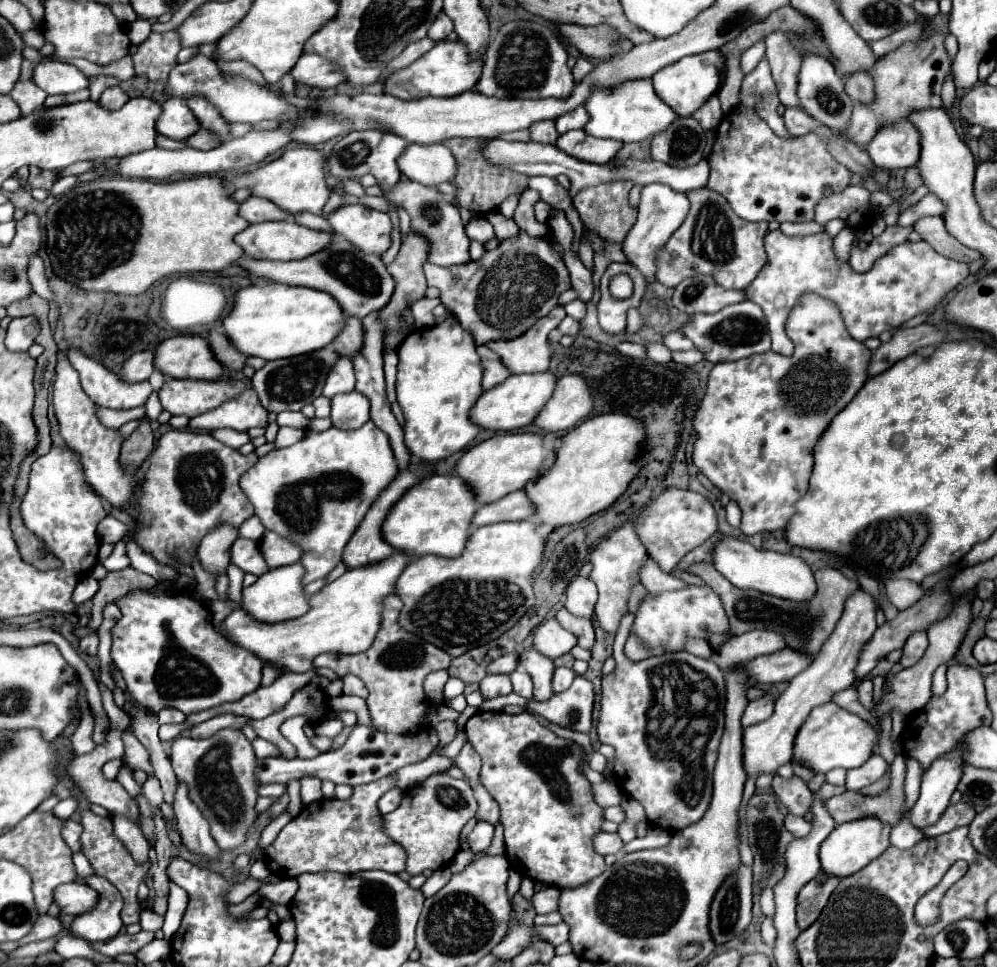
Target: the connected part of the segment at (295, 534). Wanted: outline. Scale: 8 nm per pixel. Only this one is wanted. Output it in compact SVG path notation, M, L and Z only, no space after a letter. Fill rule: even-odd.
M367 422L359 430L339 430L331 426L325 432L309 432L303 440L289 448L275 448L259 458L259 462L241 476L239 484L253 504L255 516L261 520L261 524L303 550L303 584L309 584L313 580L325 578L341 562L345 544L361 524L367 510L379 498L379 494L395 480L397 472L399 468L389 438L373 422Z

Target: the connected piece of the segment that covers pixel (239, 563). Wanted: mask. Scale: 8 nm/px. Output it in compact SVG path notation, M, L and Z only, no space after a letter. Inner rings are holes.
M237 538L237 542L233 542L231 546L231 564L255 576L261 576L269 570L267 564L263 562L263 556L259 554L259 544L255 540L243 540L243 538Z

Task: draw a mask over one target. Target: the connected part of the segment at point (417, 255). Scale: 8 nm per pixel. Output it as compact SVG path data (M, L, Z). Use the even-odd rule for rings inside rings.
M409 232L407 236L403 236L403 242L401 242L401 248L399 248L399 254L397 258L387 266L387 272L393 276L395 280L395 292L389 300L389 304L381 310L381 318L385 320L385 326L387 326L387 334L385 334L385 348L397 348L401 344L401 340L407 336L407 330L399 324L399 312L405 308L405 306L411 306L411 302L419 300L425 296L425 290L427 290L427 284L425 284L425 274L423 274L423 266L427 264L427 258L429 258L429 250L431 250L431 244L427 238L423 238L423 234L417 234L417 232Z

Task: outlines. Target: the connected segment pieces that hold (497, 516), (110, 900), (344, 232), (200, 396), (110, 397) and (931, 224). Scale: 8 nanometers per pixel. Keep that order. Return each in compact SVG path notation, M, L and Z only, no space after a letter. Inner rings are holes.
M523 490L511 492L507 496L503 496L501 500L493 502L493 504L485 504L481 506L473 520L471 520L471 528L479 528L479 526L487 526L487 524L495 524L495 522L511 522L511 520L525 520L533 514L533 506L527 500L527 496L523 494Z
M91 876L85 882L99 894L99 900L87 914L77 916L69 930L87 942L107 942L115 938L123 928L123 922L119 918L123 898L119 890L115 890L115 886L101 876Z
M363 204L339 206L327 218L335 234L361 246L363 252L381 256L391 246L391 220L385 212Z
M167 380L159 390L159 400L163 410L177 416L183 414L193 418L203 414L229 398L241 394L249 384L241 380L221 380L221 382L207 382L207 380ZM185 410L199 410L199 412L185 412Z
M69 350L69 362L79 372L85 394L97 404L111 410L129 410L143 406L153 392L149 382L125 384L117 374L109 372L101 362L85 356L79 350Z
M921 218L921 220L917 220L915 230L923 236L923 240L927 240L931 246L935 246L935 250L939 250L939 254L943 254L947 258L953 258L963 264L971 264L981 258L979 252L969 250L961 242L955 242L955 238L945 230L943 218Z

